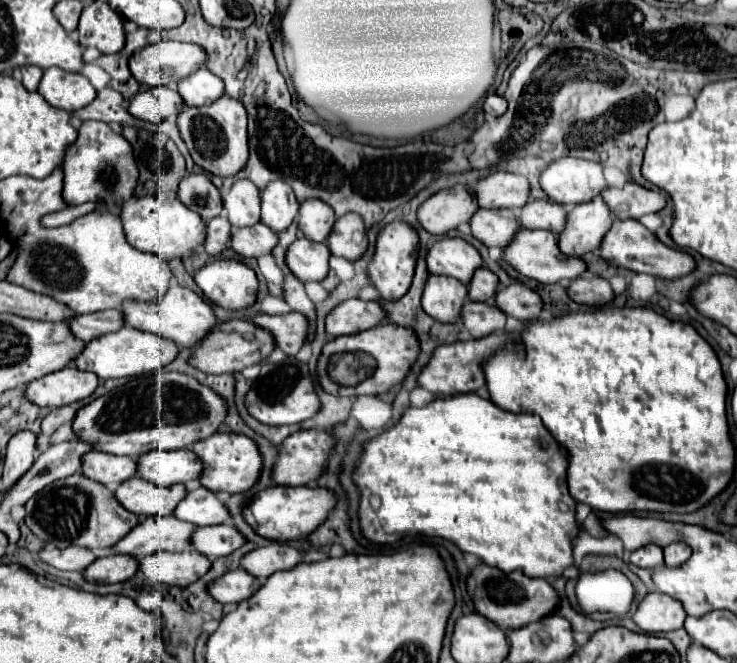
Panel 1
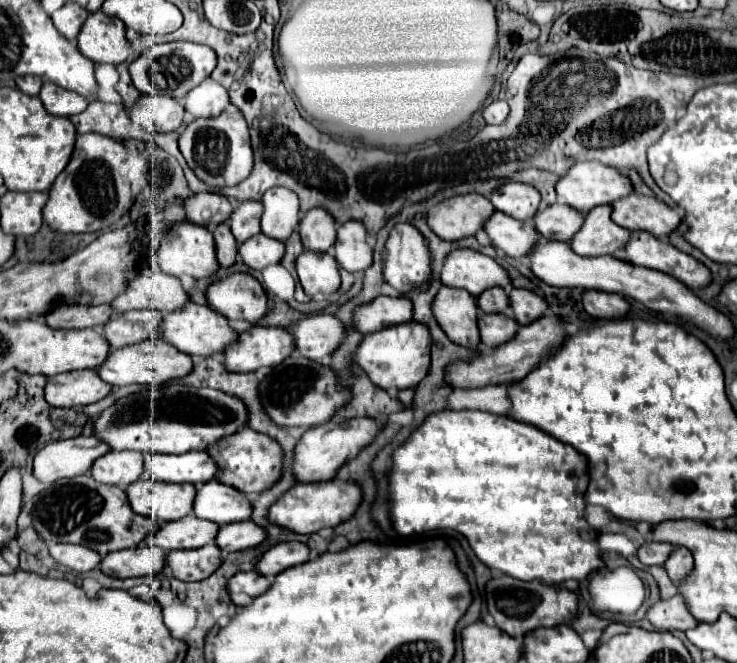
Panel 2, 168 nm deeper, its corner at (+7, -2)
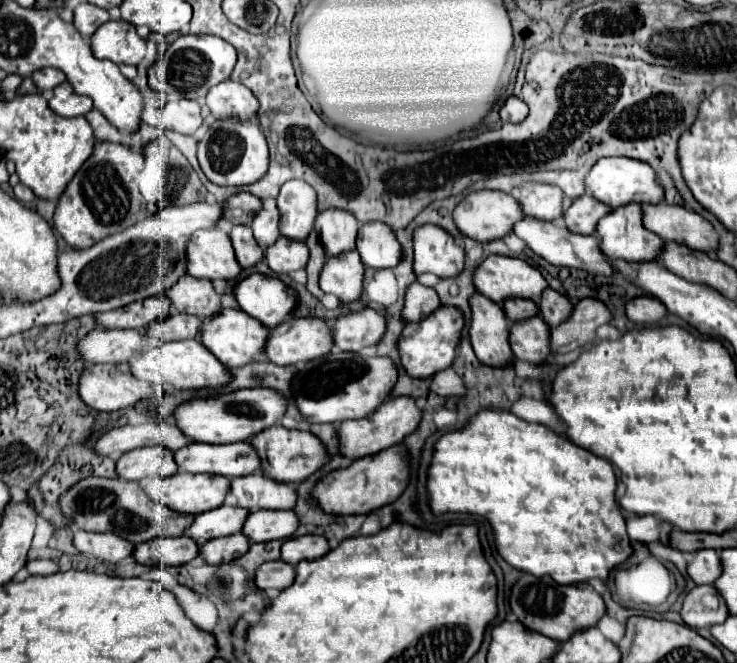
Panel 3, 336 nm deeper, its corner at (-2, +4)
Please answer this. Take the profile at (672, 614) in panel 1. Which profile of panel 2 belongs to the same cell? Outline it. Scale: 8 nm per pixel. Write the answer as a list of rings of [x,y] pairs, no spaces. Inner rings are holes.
[[[677,593],[675,597],[667,599],[667,601],[659,601],[655,603],[649,611],[647,611],[647,619],[655,625],[657,631],[687,631],[693,629],[699,621],[689,613],[687,603],[681,601],[683,595]]]

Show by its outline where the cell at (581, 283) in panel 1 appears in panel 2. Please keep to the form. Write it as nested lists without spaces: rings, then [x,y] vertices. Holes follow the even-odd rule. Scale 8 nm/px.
[[[595,289],[585,291],[583,307],[591,317],[597,319],[621,319],[629,313],[629,303],[625,297],[615,293],[599,293]]]

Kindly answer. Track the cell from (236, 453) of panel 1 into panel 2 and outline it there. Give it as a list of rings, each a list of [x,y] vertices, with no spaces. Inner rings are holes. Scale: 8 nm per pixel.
[[[243,427],[241,433],[229,435],[225,439],[219,439],[219,443],[211,445],[207,453],[215,459],[219,465],[217,481],[227,483],[243,493],[261,493],[267,487],[273,487],[281,475],[283,475],[283,449],[277,441],[273,441],[269,435],[257,433],[249,427]]]

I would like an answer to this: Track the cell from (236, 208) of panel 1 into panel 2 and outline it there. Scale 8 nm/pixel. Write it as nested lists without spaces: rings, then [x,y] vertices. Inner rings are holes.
[[[259,201],[241,203],[233,211],[229,223],[231,223],[231,231],[237,243],[245,243],[253,235],[261,233],[261,215],[263,215],[263,205]]]

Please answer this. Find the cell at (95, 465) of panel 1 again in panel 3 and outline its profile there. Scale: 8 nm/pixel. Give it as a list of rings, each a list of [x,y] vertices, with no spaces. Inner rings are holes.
[[[140,447],[126,451],[118,461],[116,461],[116,473],[122,479],[128,481],[138,481],[142,477],[158,475],[158,477],[170,477],[178,471],[172,451],[166,447]]]

